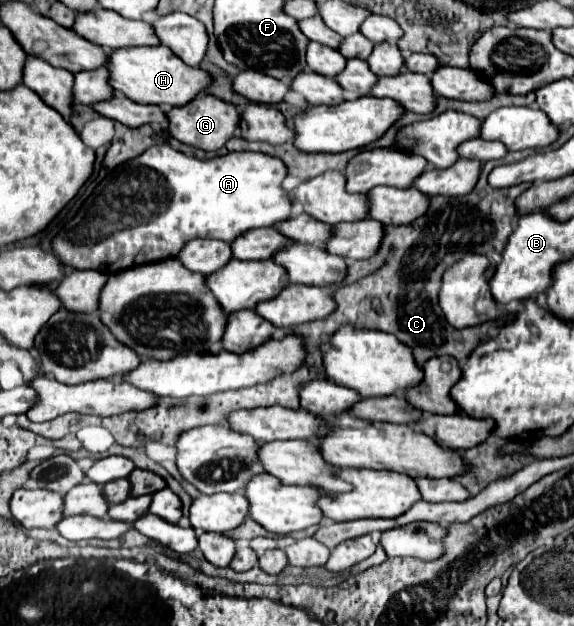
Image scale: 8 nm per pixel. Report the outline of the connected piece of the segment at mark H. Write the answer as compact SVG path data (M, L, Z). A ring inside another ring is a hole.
M138 46L138 48L120 48L106 52L106 68L110 72L108 84L140 104L158 104L158 106L184 106L194 96L198 96L208 84L208 72L184 64L176 54L166 46Z

